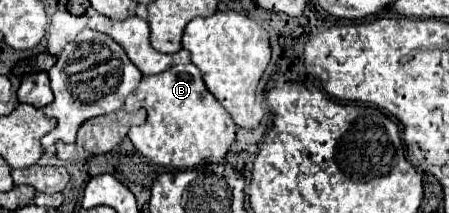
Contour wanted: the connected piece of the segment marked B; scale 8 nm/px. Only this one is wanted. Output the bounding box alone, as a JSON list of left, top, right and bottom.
[129,64,235,170]

